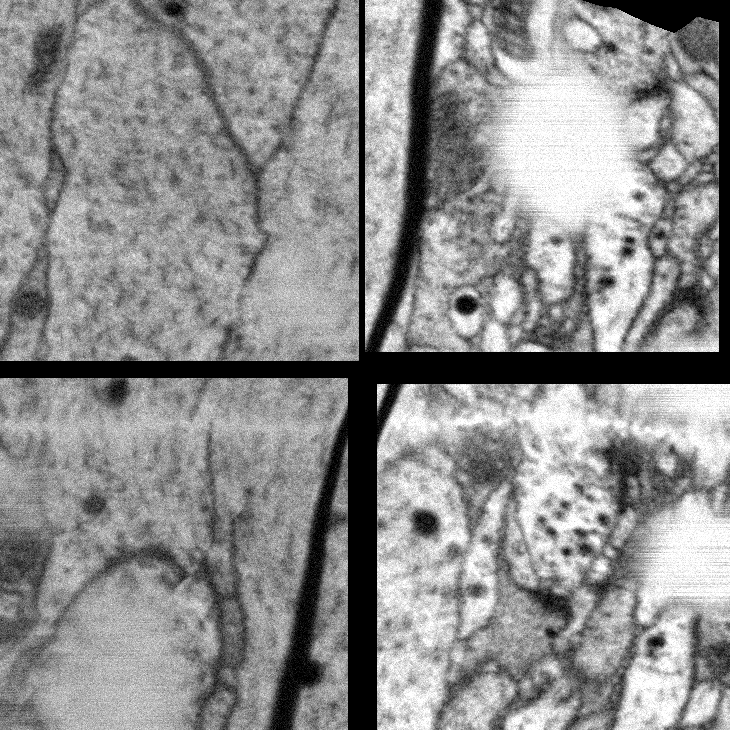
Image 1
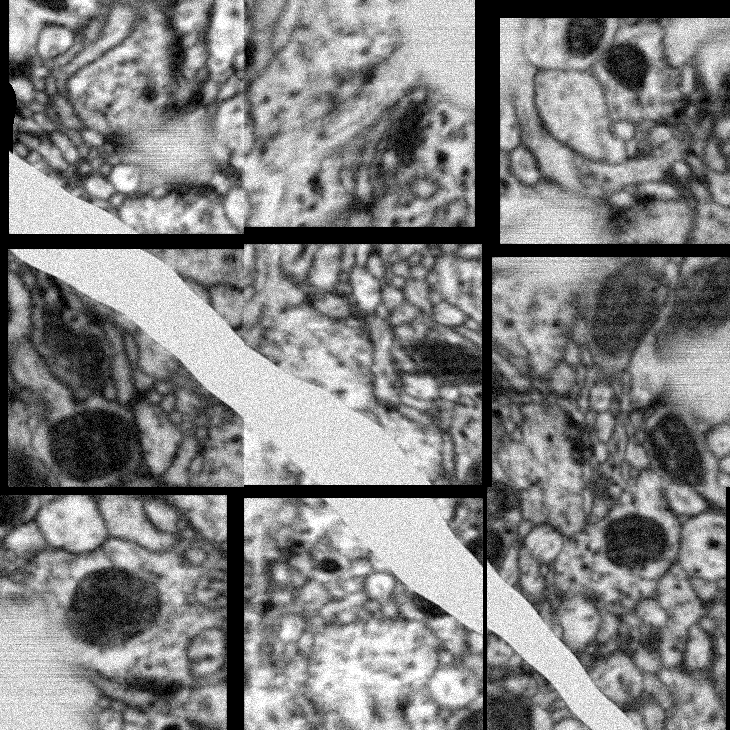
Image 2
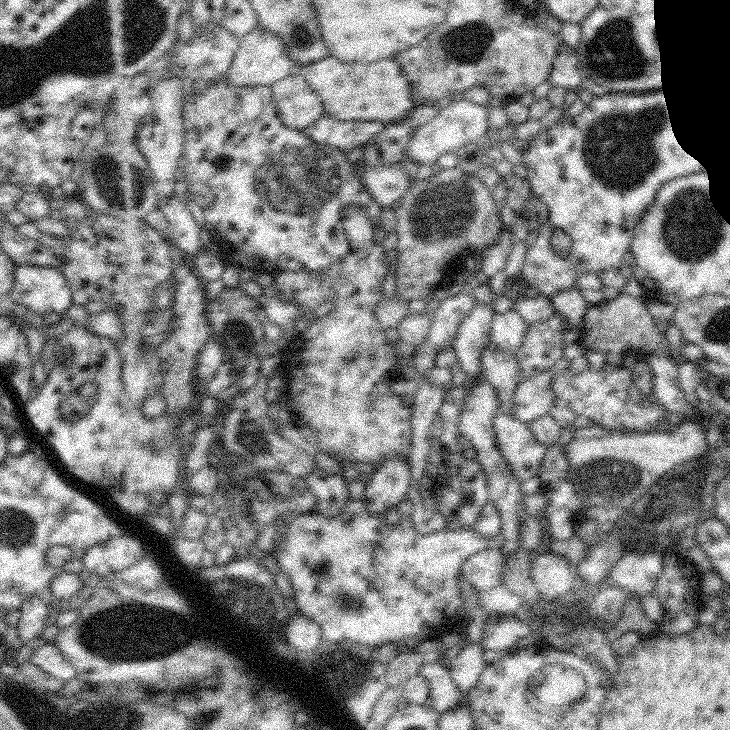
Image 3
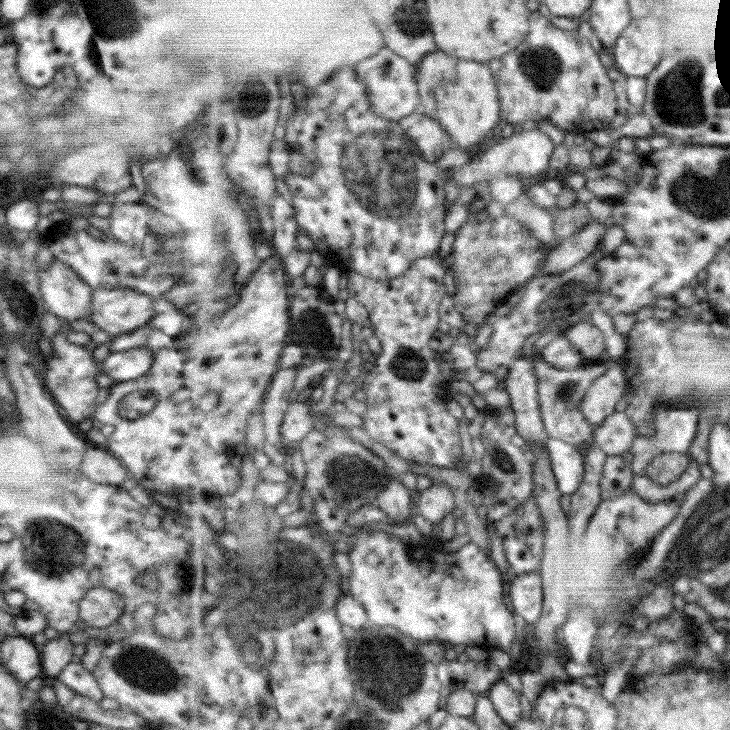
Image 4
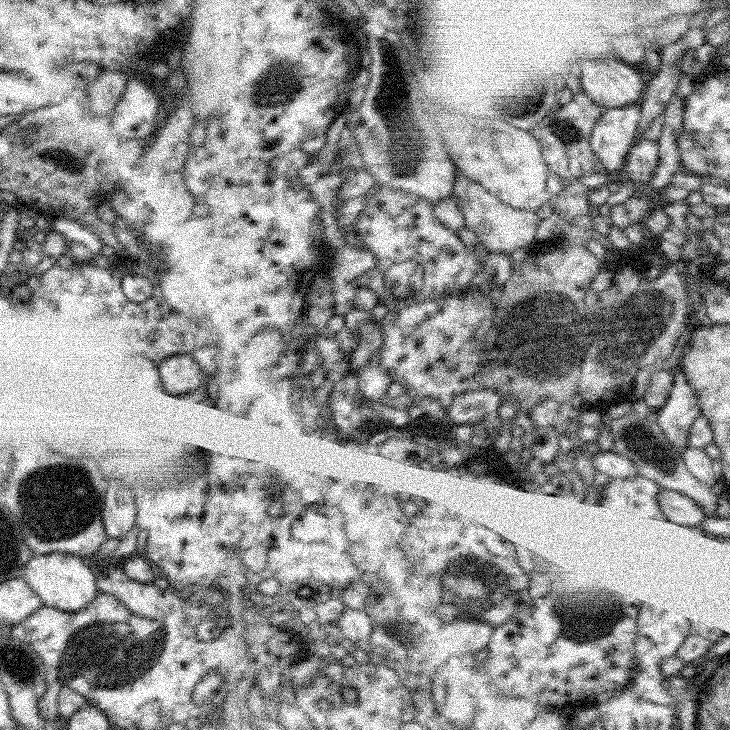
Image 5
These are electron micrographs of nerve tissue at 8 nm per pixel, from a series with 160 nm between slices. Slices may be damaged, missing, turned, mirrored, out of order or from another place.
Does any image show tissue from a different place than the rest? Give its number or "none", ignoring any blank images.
1

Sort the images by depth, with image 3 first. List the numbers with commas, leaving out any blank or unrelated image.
3, 4, 2, 5

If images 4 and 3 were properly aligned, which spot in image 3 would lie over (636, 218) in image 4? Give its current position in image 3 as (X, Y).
(571, 192)

